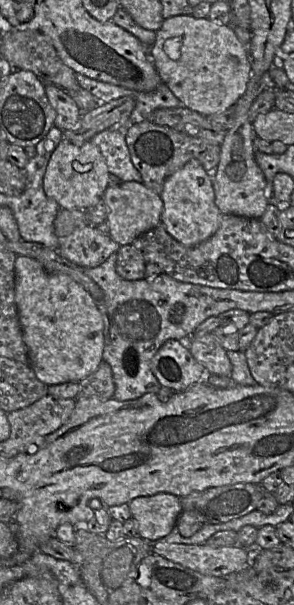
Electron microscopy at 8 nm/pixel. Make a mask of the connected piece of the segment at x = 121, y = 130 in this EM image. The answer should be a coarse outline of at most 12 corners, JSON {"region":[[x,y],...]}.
{"region":[[113,126],[91,142],[110,174],[142,183],[125,141],[126,127]]}

